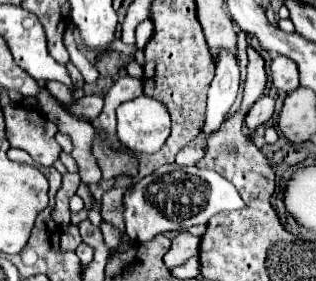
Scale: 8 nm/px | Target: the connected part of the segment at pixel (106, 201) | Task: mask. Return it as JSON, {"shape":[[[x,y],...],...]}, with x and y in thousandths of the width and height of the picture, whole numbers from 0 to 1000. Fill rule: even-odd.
{"shape":[[[361,665],[354,680],[329,687],[323,701],[323,779],[354,794],[361,808],[373,808],[380,822],[392,822],[392,772],[386,772],[386,744],[392,744],[392,722],[386,722],[386,701],[399,687],[399,665]]]}

